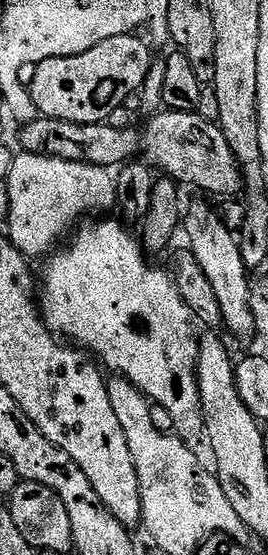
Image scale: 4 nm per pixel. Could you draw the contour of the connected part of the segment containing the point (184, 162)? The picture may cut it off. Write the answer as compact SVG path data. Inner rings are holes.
M159 111L147 121L149 123L145 126L142 136L134 126L112 128L106 122L80 125L72 121L40 116L19 129L19 147L29 154L47 154L52 158L111 169L133 161L139 155L137 153L142 146L145 154L143 157L179 185L192 184L200 190L220 196L219 198L233 197L237 195L234 193L241 191L244 184L235 154L217 123L200 115L201 113L195 111Z

